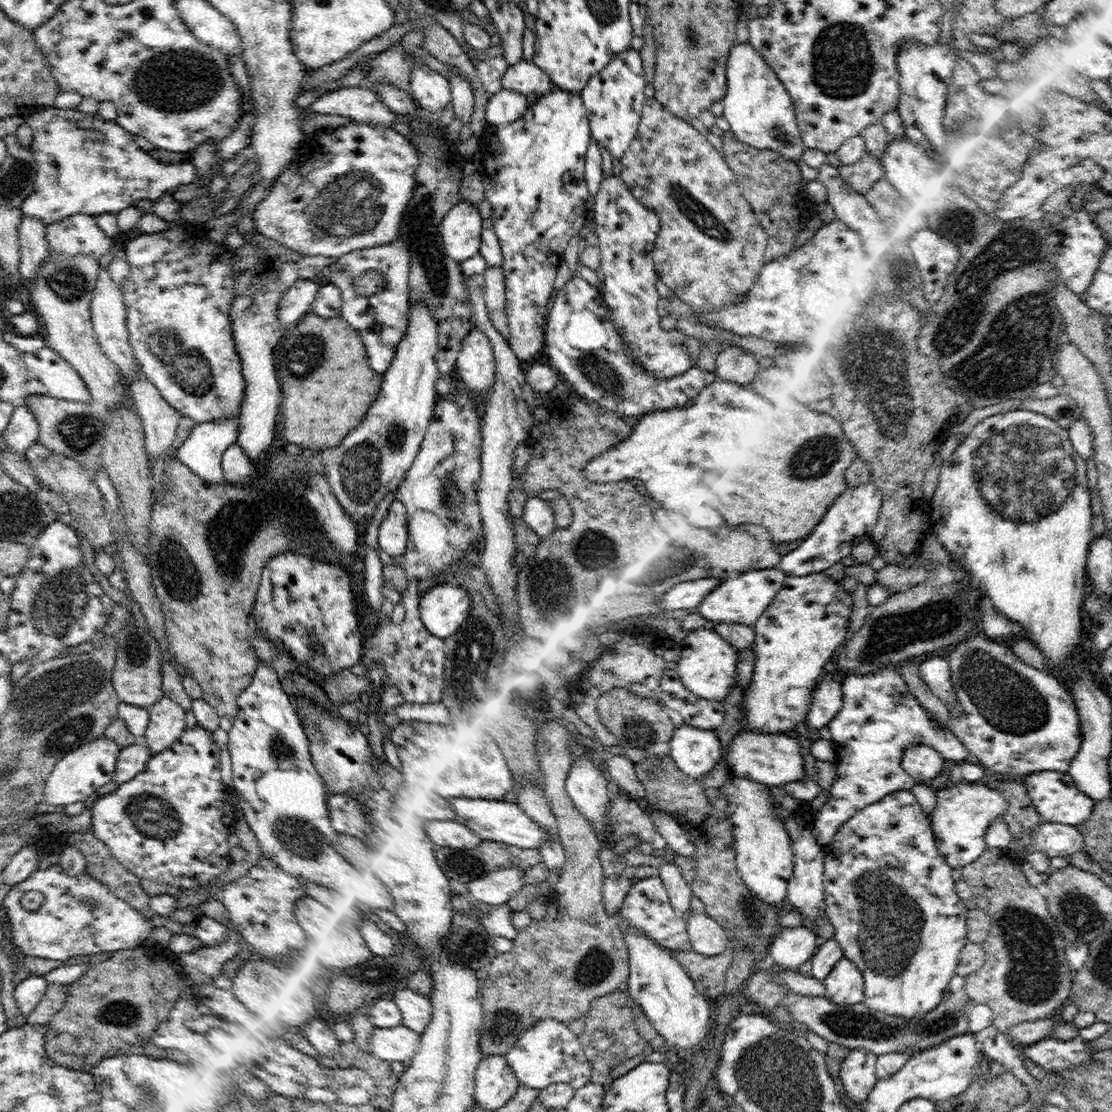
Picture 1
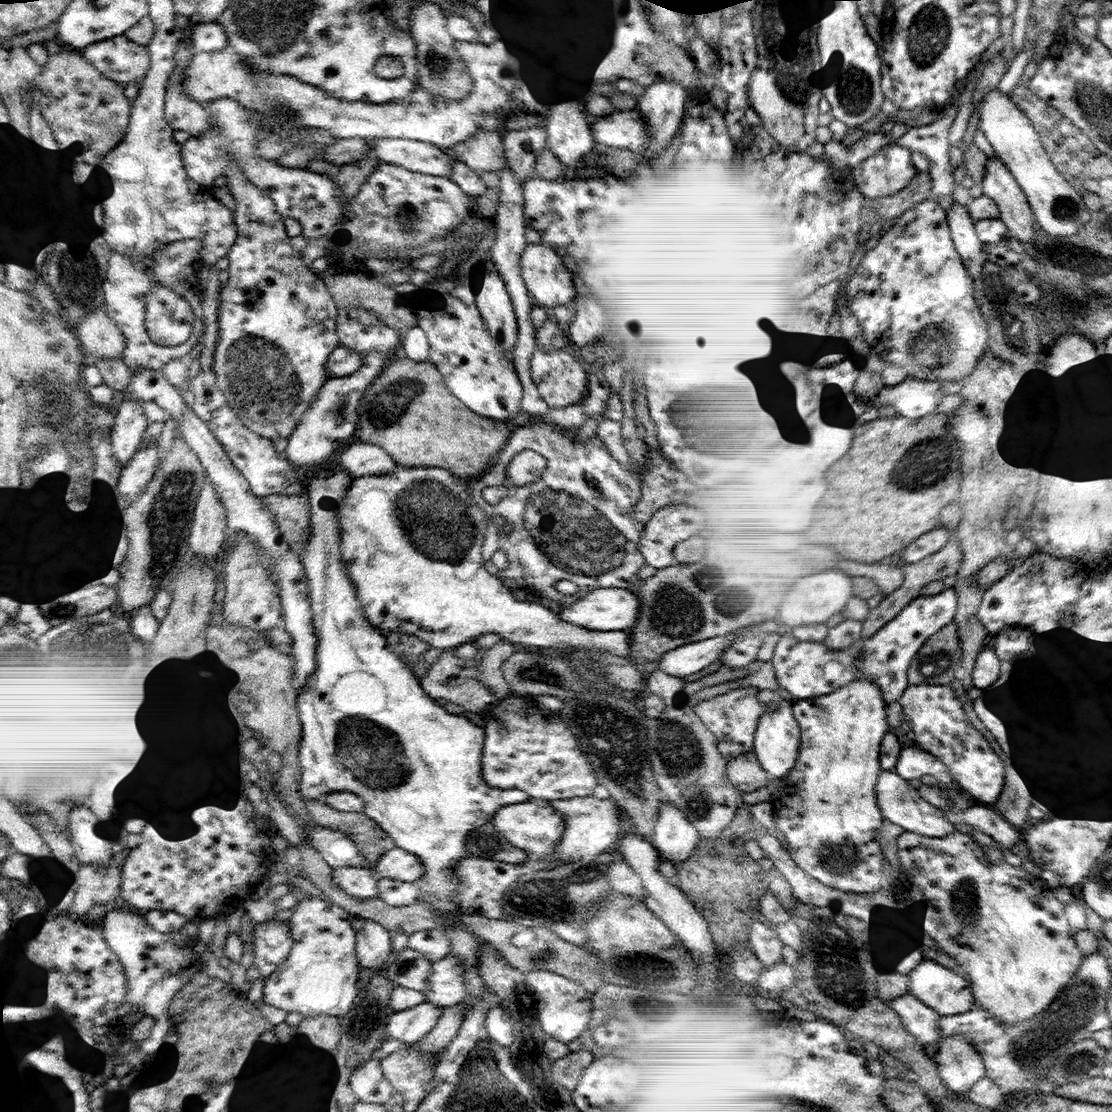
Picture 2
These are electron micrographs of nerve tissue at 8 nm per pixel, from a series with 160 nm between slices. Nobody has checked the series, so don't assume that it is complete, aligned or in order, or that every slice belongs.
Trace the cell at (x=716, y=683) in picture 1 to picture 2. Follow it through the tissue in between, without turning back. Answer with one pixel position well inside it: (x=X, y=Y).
(x=808, y=670)

